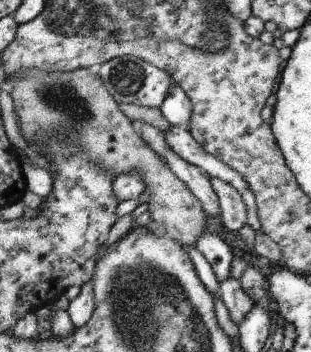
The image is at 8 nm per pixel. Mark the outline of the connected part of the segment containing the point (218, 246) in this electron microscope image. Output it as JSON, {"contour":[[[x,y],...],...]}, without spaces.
{"contour":[[[206,231],[196,241],[194,248],[198,249],[202,253],[202,256],[210,263],[220,283],[231,276],[231,266],[234,256],[231,246],[228,243],[224,243],[222,238]]]}

